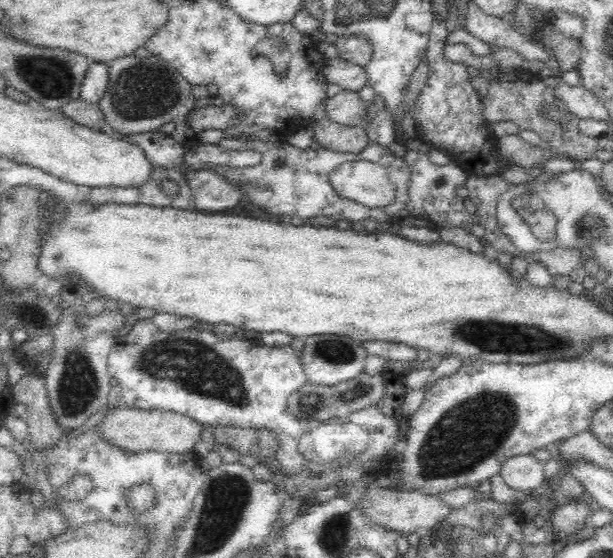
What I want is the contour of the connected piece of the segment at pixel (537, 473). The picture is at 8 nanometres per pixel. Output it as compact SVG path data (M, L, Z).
M518 455L510 457L502 463L500 477L508 489L518 493L532 493L538 495L546 487L546 473L544 463L536 461L534 455Z

